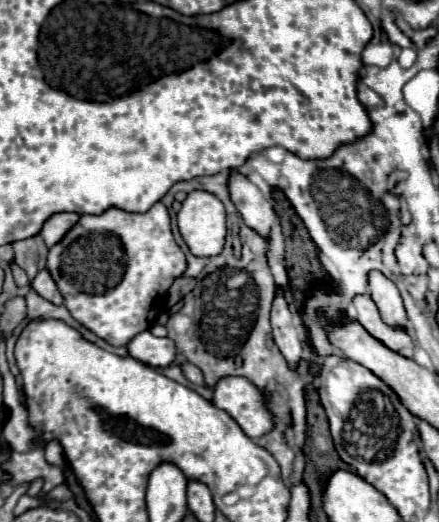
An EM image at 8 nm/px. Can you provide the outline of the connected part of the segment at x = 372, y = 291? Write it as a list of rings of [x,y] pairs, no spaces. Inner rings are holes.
[[[381,271],[369,273],[369,295],[375,301],[375,305],[381,313],[381,319],[387,325],[395,325],[395,327],[409,325],[397,285],[389,277],[385,277]]]

